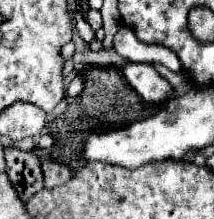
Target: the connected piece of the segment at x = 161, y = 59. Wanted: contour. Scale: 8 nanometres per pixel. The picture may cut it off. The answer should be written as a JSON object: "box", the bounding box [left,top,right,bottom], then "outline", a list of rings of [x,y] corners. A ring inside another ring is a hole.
{"box":[113,26,181,72],"outline":[[[121,26],[119,32],[113,38],[113,48],[117,54],[121,54],[129,62],[147,62],[147,64],[161,64],[169,68],[171,72],[181,72],[179,58],[175,58],[175,52],[163,46],[155,44],[143,44],[135,38],[133,30]]]}

